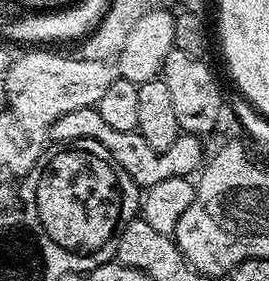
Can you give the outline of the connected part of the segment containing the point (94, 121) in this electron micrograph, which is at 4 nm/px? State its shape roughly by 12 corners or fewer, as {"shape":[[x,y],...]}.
{"shape":[[83,104],[48,134],[55,143],[104,144],[141,188],[193,175],[203,139],[179,133],[159,152],[137,130],[120,132]]}

